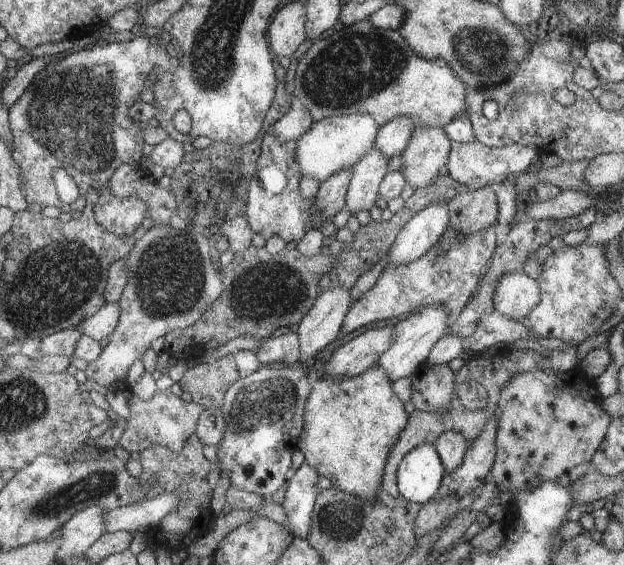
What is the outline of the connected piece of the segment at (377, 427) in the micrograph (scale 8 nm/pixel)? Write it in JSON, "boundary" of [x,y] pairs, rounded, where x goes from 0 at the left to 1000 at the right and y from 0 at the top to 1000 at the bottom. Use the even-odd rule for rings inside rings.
{"boundary":[[[601,646],[574,665],[516,664],[508,650],[502,692],[492,708],[490,752],[478,781],[479,798],[490,818],[513,841],[534,853],[534,860],[551,871],[574,876],[585,887],[604,887],[623,805],[638,784],[639,772],[651,759],[652,727],[638,697],[631,694],[630,674],[619,655]]]}

